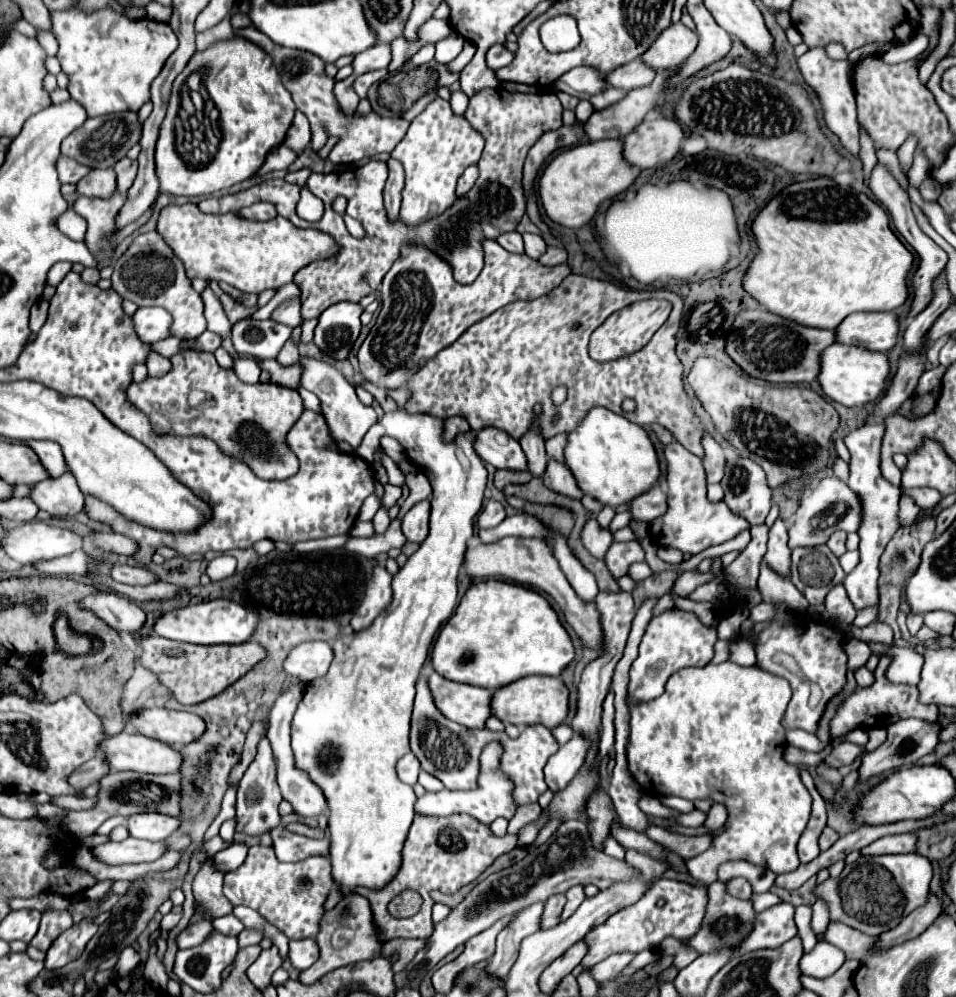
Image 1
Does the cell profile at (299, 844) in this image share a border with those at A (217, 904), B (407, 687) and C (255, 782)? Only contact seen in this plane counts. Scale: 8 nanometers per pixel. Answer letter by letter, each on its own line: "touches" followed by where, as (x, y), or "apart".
A: apart
B: touches (329, 846)
C: touches (272, 828)

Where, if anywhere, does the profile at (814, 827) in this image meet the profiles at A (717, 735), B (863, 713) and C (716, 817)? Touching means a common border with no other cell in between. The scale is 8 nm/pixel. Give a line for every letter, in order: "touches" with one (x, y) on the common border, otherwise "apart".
A: touches (809, 816)
B: apart
C: apart

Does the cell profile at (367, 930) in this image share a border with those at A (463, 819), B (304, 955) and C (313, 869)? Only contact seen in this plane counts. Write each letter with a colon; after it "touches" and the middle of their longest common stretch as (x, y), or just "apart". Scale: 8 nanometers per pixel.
A: touches (371, 915)
B: touches (317, 955)
C: touches (319, 925)

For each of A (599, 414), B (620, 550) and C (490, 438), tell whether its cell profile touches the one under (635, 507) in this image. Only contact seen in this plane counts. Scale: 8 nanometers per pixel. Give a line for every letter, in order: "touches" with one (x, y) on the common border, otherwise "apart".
A: touches (643, 492)
B: apart
C: apart

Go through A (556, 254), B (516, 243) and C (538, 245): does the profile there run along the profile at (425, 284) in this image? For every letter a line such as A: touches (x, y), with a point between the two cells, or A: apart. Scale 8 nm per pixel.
A: touches (550, 265)
B: touches (506, 249)
C: touches (530, 257)

